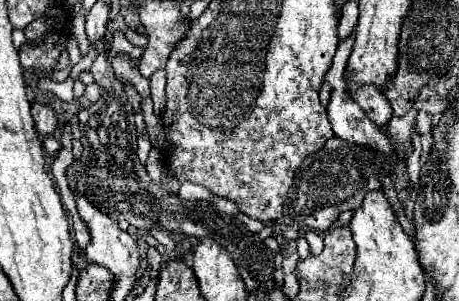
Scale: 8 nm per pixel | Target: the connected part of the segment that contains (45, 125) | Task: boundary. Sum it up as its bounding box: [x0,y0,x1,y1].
[32,103,58,137]

